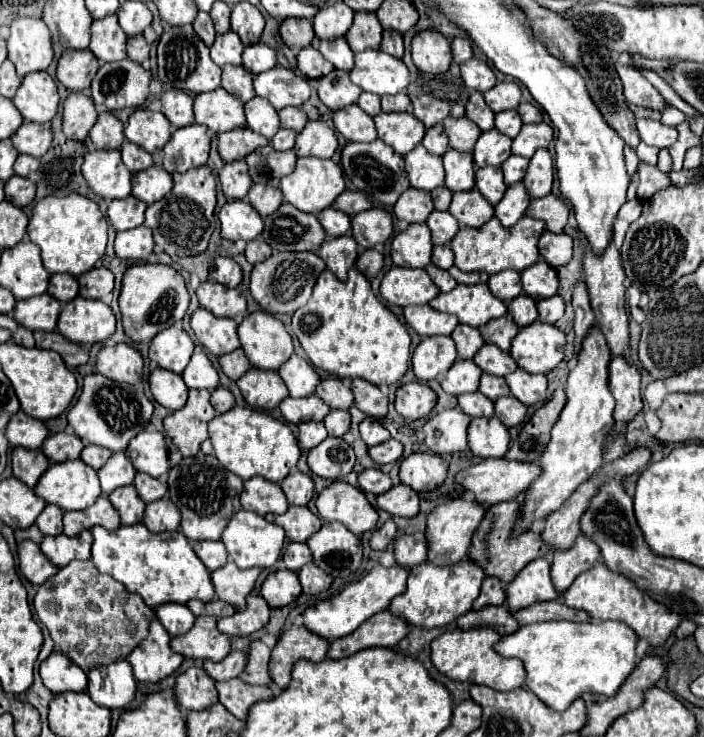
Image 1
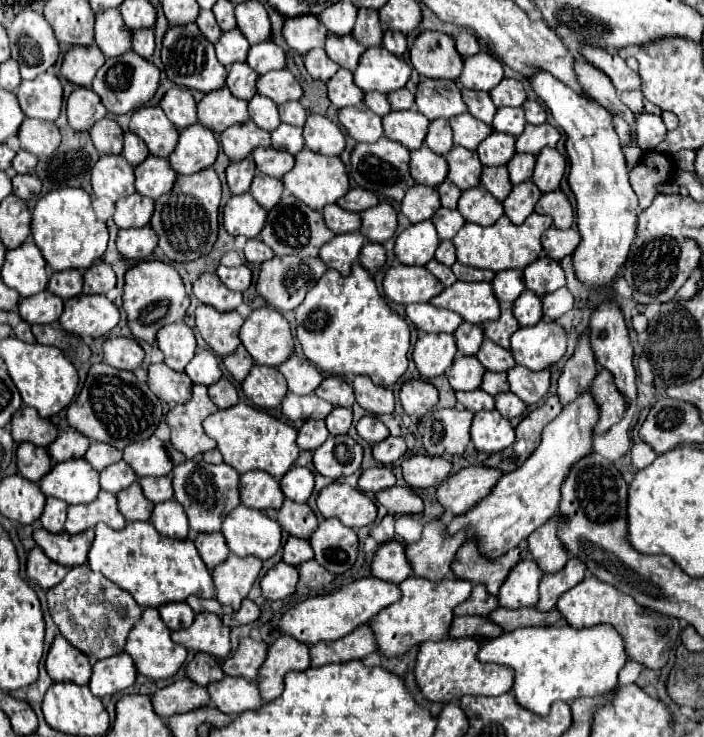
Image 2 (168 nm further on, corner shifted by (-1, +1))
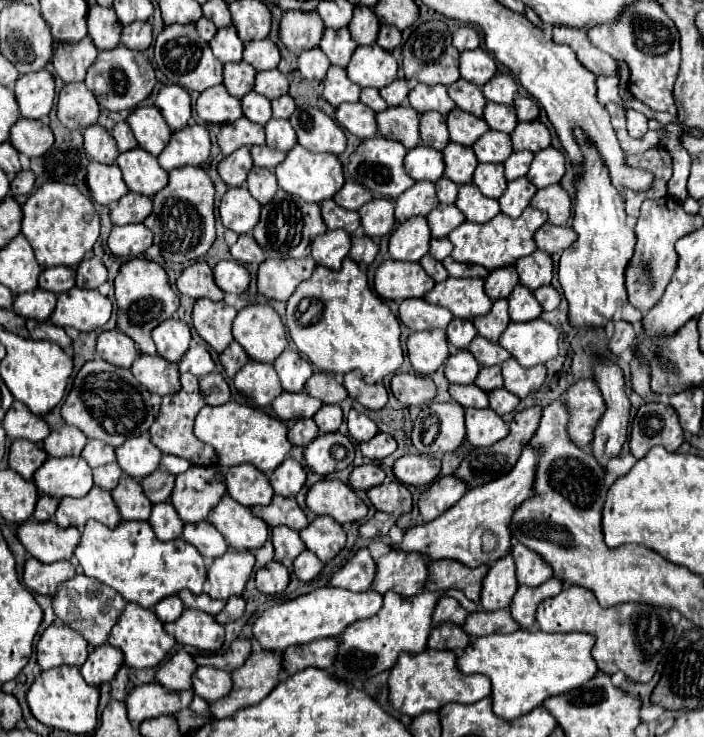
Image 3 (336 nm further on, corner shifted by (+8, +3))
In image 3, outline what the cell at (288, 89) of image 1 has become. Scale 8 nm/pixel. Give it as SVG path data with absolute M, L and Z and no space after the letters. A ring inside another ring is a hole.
M260 71L256 75L256 83L254 83L254 91L268 97L268 99L276 99L288 93L288 79L278 71Z

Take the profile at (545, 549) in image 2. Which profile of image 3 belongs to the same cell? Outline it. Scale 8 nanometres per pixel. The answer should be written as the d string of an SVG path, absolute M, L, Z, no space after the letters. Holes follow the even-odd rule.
M516 543L516 547L512 549L512 557L514 557L516 567L518 567L518 571L516 571L518 583L522 583L522 585L538 587L554 575L552 567L536 551L528 549L522 543Z

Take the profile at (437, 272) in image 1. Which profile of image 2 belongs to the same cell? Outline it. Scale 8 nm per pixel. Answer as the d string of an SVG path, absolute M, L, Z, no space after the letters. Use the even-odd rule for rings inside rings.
M431 259L425 267L427 267L445 287L449 287L449 285L453 285L453 283L457 281L457 277L455 277L455 273L451 271L451 267L447 267L447 265L443 265L443 263L435 261L435 259Z

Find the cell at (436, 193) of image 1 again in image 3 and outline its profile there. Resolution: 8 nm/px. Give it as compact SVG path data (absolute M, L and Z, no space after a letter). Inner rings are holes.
M442 177L436 181L436 195L440 199L440 203L446 203L446 205L452 205L456 201L456 193L458 193L458 185L452 183L450 179Z

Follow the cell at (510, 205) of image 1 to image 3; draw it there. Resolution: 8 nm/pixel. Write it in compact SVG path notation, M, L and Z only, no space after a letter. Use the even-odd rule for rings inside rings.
M526 177L510 181L506 191L504 191L504 195L498 199L500 211L504 215L516 219L528 207L528 203L530 203L534 193L536 193L536 187Z

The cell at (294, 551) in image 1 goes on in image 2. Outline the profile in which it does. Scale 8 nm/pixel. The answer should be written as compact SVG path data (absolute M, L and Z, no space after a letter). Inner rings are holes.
M289 537L283 547L283 561L297 567L309 559L313 559L313 549L311 549L309 541L299 539L299 537Z

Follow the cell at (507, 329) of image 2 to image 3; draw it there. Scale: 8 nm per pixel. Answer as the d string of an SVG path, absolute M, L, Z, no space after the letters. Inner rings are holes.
M506 299L494 301L492 311L488 315L474 319L474 327L478 329L478 335L492 343L498 341L498 337L504 333L508 323L510 323L510 317L508 317L508 301Z

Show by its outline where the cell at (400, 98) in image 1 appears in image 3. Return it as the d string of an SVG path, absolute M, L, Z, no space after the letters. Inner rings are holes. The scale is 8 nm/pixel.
M396 79L394 83L390 83L388 87L382 87L380 89L380 95L382 99L386 101L388 106L398 106L406 103L406 97L408 97L408 83L402 81L402 79Z

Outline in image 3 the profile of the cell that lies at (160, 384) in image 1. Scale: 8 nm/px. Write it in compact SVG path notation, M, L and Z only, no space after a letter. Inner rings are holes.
M140 355L130 371L150 393L164 397L180 389L178 365L166 363L160 355Z

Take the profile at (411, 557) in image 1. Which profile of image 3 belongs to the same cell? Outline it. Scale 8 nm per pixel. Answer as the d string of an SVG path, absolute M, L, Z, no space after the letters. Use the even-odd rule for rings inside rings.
M358 549L356 555L332 577L332 587L342 587L348 591L366 591L370 589L376 575L376 563L370 555L370 551Z

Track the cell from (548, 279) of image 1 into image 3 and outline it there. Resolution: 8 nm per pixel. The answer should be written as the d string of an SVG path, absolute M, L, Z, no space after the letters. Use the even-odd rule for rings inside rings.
M534 251L532 255L518 259L516 271L518 271L520 283L524 287L528 287L530 291L536 291L538 287L550 283L554 269L552 269L550 255L542 253L542 251Z

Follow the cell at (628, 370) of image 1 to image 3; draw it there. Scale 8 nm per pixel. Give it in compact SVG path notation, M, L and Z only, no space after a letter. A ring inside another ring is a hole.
M580 379L564 393L564 401L570 407L570 439L580 447L594 439L594 429L604 415L604 399L594 379Z

